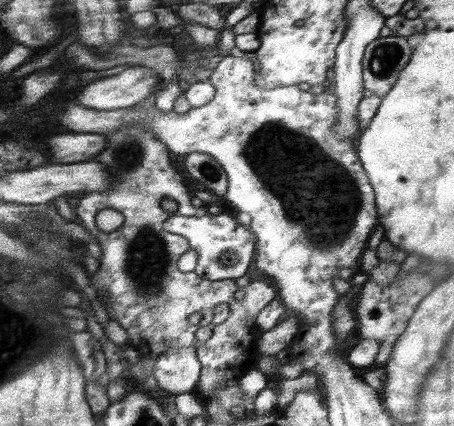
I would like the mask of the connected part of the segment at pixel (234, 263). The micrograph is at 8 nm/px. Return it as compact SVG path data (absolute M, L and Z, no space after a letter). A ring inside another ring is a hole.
M210 209L201 217L172 215L164 221L164 230L172 236L188 240L190 250L196 250L198 254L194 272L206 280L221 282L224 279L240 278L248 272L252 264L256 248L255 236L248 226L238 223L234 217L226 213Z

